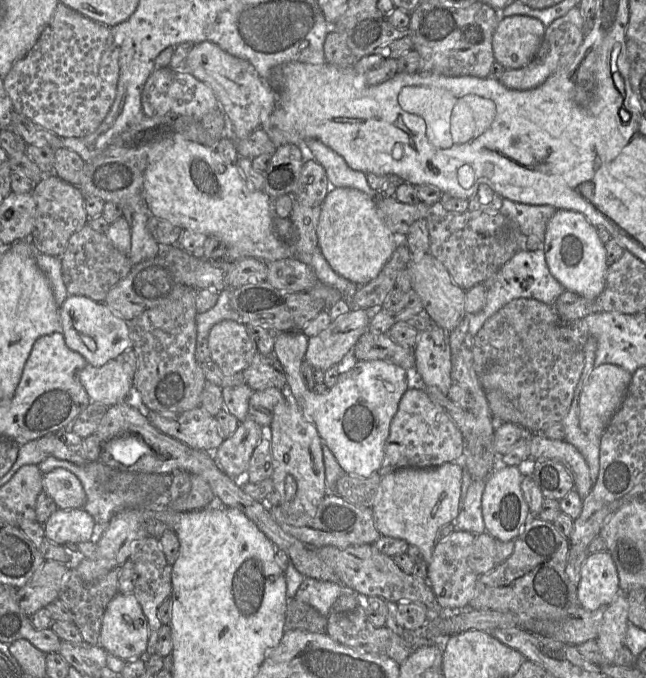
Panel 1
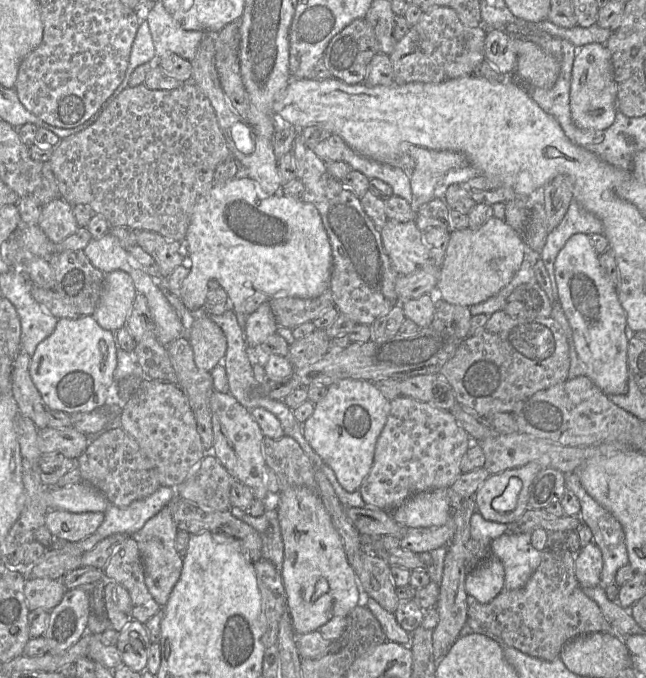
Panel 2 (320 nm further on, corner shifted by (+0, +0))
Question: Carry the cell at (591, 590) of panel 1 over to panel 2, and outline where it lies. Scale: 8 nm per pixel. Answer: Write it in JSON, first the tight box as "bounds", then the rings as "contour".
{"bounds":[575,542,602,587],"contour":[[[594,542],[580,548],[575,559],[575,575],[582,587],[598,586],[602,568],[602,553]]]}

